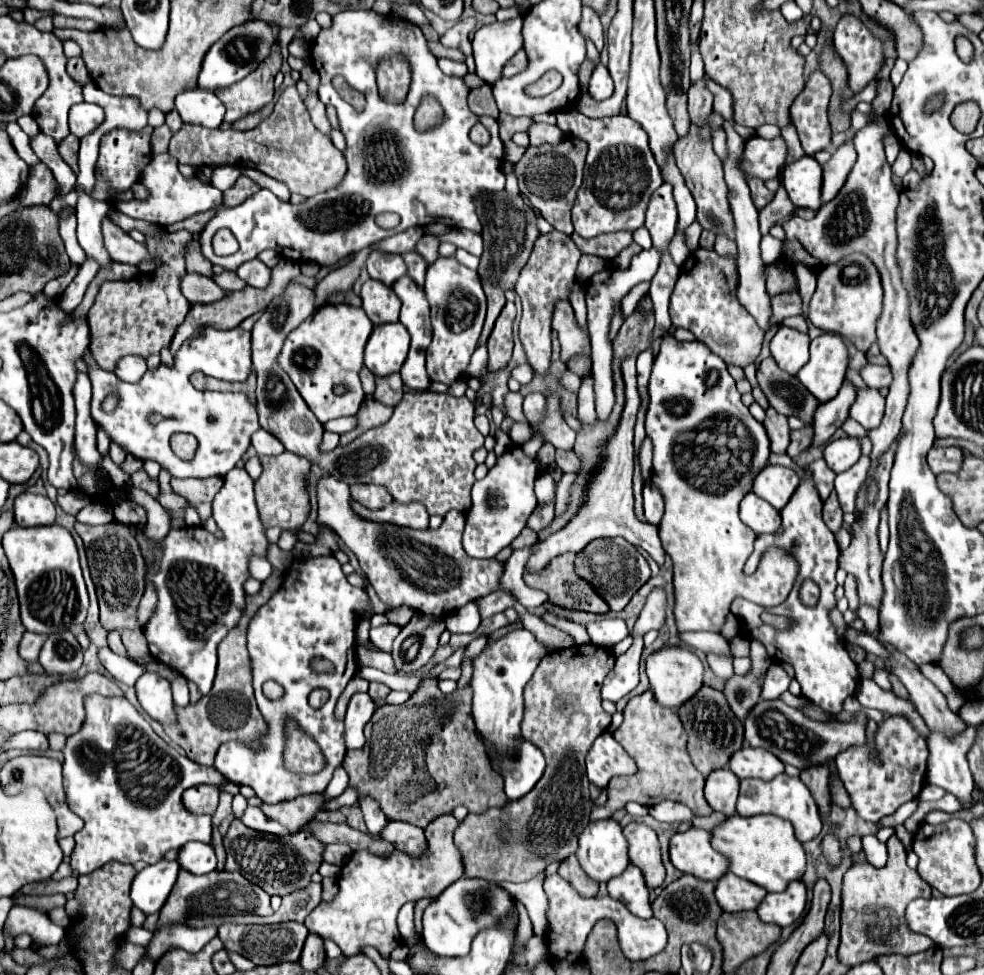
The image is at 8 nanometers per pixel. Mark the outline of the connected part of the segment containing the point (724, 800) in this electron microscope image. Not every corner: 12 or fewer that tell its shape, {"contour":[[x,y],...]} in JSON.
{"contour":[[729,768],[707,776],[705,798],[733,816],[739,778]]}

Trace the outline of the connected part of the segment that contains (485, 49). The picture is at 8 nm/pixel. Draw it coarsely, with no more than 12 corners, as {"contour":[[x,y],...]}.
{"contour":[[523,16],[475,32],[477,76],[487,84],[523,48]]}

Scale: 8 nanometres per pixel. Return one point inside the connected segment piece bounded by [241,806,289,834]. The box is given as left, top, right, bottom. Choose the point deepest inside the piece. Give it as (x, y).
(253, 817)

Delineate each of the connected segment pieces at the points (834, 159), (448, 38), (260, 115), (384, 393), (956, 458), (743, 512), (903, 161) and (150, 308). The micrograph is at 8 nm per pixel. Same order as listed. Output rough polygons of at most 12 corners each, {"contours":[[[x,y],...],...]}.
{"contours":[[[853,138],[823,166],[823,202],[843,188],[857,160]],[[459,22],[441,36],[445,48],[471,54],[471,24]],[[267,104],[255,114],[249,114],[231,126],[235,130],[251,130],[259,126],[273,112]],[[399,374],[375,377],[374,399],[395,406],[403,398]],[[931,448],[927,454],[935,474],[959,472],[961,448]],[[753,492],[739,516],[757,534],[775,534],[779,512]],[[901,152],[893,164],[895,176],[911,170],[911,154]],[[187,230],[147,236],[151,274],[107,282],[87,314],[91,352],[169,348],[191,302],[181,292]]]}

